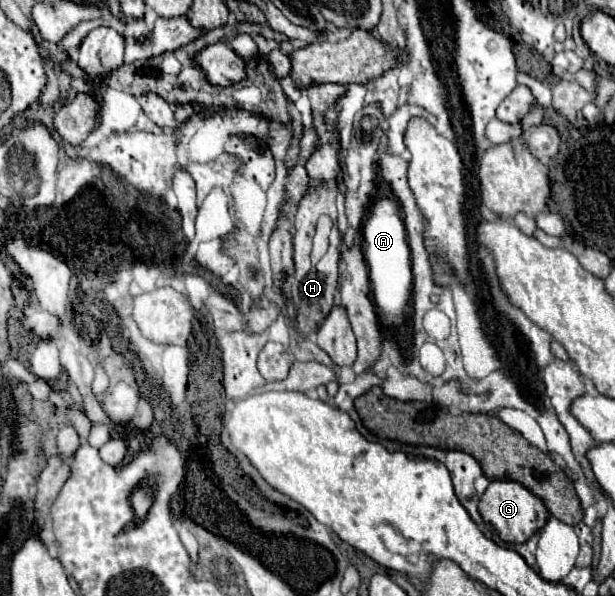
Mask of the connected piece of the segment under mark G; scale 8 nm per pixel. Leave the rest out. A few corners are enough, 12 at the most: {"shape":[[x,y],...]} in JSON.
{"shape":[[491,481],[479,513],[511,545],[549,519],[515,481]]}

